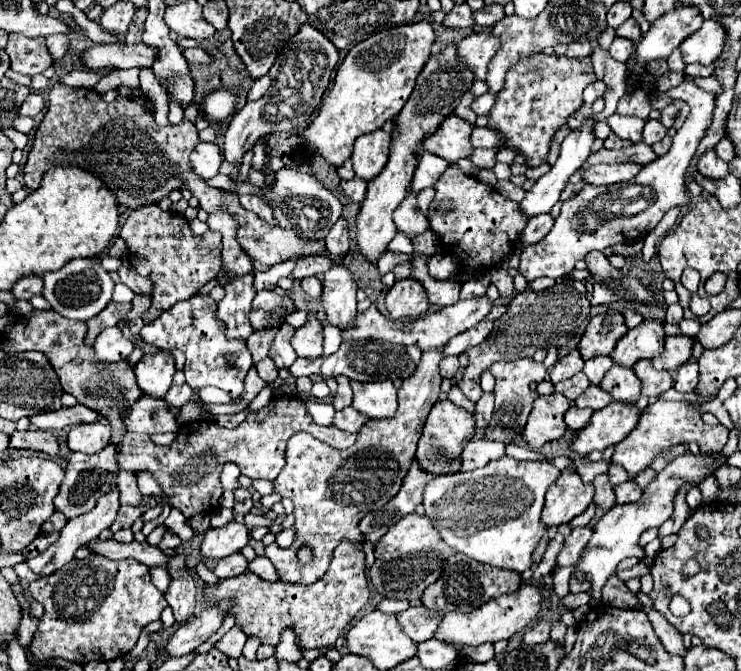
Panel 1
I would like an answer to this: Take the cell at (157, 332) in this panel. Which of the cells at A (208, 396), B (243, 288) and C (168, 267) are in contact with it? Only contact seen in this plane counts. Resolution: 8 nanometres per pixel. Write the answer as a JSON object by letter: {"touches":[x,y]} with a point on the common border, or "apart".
{"A":{"touches":[219,389]},"B":{"touches":[224,326]},"C":{"touches":[167,309]}}

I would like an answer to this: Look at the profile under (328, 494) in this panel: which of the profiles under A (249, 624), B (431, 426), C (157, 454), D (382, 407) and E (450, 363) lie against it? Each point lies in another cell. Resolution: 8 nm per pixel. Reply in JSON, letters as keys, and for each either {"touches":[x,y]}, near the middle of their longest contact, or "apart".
{"A":{"touches":[328,565]},"B":{"touches":[421,431]},"C":{"touches":[317,439]},"D":{"touches":[395,410]},"E":{"touches":[438,368]}}

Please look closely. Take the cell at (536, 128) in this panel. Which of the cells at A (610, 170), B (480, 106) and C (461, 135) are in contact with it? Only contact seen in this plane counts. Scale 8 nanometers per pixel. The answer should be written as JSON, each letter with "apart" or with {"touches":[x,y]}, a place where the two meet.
{"A":"apart","B":{"touches":[494,103]},"C":"apart"}

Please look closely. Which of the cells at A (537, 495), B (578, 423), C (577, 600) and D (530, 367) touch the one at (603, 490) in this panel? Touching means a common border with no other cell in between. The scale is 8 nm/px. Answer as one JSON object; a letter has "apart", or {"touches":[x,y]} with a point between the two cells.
{"A":"apart","B":"apart","C":"apart","D":"apart"}

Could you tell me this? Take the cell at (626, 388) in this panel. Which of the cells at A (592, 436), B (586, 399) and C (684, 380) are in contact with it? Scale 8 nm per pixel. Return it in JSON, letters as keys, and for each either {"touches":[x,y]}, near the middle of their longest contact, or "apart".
{"A":{"touches":[624,403]},"B":{"touches":[606,391]},"C":"apart"}

